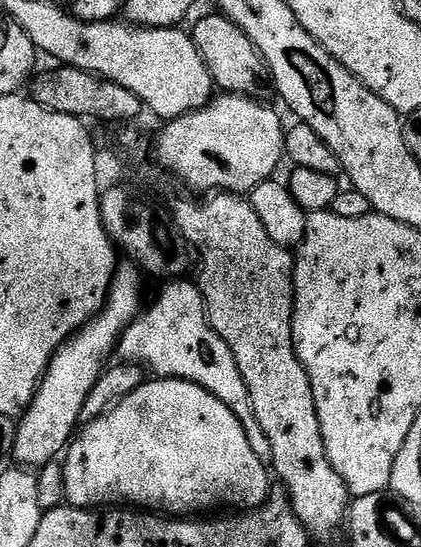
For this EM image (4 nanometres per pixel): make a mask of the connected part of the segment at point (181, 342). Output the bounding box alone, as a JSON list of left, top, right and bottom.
[116,280,268,459]

